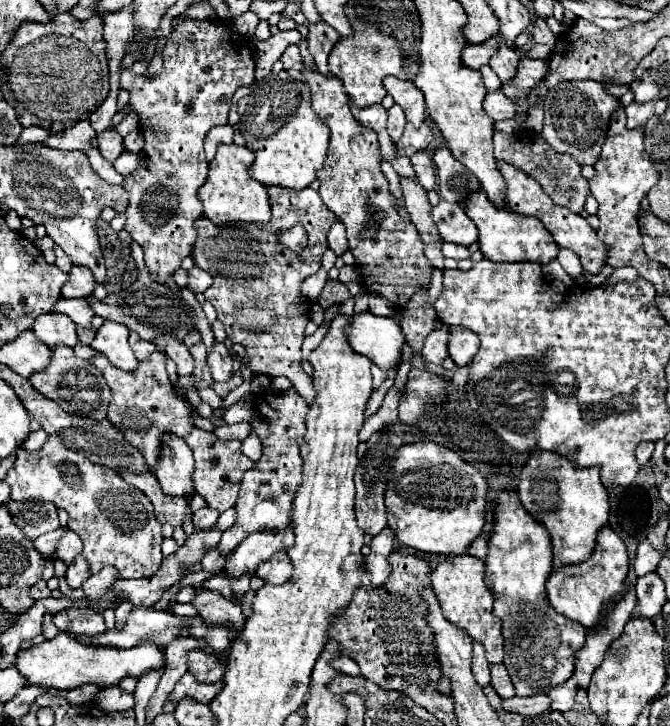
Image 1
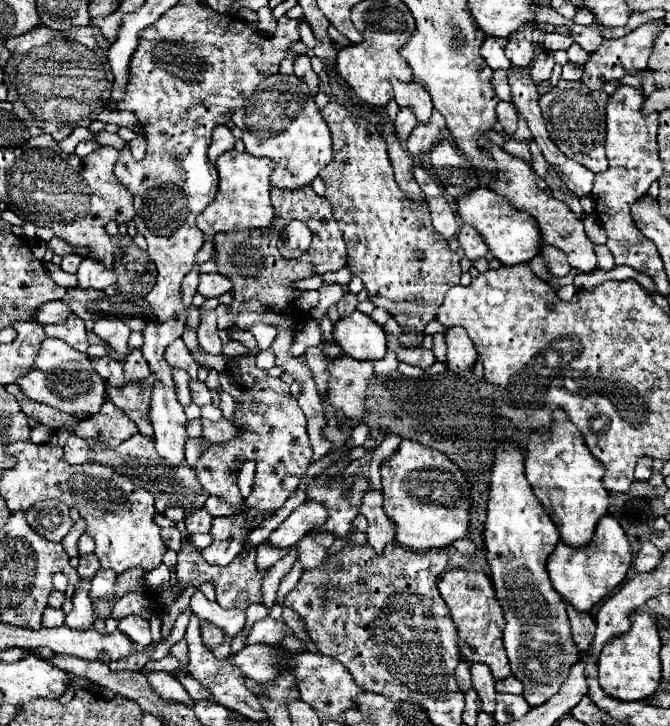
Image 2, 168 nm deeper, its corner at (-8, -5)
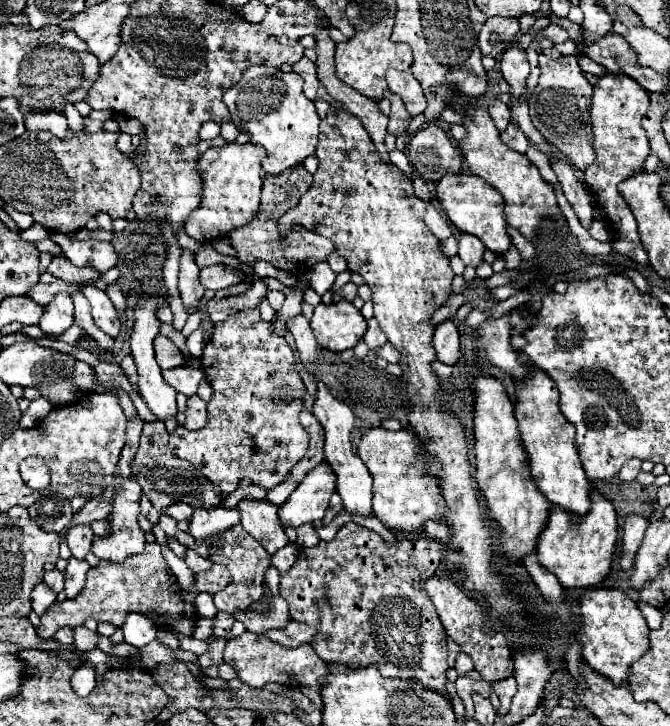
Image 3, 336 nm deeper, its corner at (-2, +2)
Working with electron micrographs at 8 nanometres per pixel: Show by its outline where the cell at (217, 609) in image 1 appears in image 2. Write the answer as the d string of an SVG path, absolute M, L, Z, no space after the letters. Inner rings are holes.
M270 616L258 620L252 626L252 632L248 636L248 642L256 644L256 642L264 642L264 644L276 644L284 638L284 622L282 620L274 620Z

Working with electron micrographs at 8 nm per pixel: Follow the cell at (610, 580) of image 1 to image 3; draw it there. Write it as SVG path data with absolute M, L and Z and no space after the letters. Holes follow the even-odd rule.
M592 491L592 509L586 515L572 515L560 507L550 509L548 525L542 531L536 557L550 573L554 573L564 589L584 589L602 583L612 567L616 541L618 541L618 521L616 511L608 499Z

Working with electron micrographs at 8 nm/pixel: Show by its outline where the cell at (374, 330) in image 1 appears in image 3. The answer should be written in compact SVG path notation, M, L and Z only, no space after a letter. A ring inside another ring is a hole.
M340 301L330 305L318 303L310 327L320 347L330 351L344 351L362 341L368 323L352 303Z

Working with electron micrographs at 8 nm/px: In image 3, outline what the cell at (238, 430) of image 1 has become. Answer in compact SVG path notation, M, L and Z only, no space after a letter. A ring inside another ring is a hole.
M194 395L188 399L188 407L186 407L186 423L184 427L190 431L196 431L200 427L204 427L208 423L208 411L206 411L206 403Z

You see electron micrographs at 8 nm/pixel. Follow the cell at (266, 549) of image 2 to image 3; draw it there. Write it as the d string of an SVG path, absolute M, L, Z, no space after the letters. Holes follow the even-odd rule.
M244 499L240 501L242 511L242 527L272 555L276 549L288 545L286 533L280 529L278 523L278 507L270 505L268 501L254 501Z

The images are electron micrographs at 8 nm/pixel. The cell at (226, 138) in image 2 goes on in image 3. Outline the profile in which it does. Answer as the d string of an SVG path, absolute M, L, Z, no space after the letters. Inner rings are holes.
M212 121L210 123L204 123L202 129L200 129L200 139L212 141L216 137L220 137L220 125L218 123L212 123Z

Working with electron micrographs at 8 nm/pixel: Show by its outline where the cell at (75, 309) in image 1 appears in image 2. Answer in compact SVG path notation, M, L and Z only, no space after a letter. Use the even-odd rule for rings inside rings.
M54 300L54 302L46 302L42 304L34 314L32 314L32 320L38 322L38 324L56 324L56 322L62 322L66 320L66 316L70 316L70 308L66 308L66 304L62 304L60 300Z

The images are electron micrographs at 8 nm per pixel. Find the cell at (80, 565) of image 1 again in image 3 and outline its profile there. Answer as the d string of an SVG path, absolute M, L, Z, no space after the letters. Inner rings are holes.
M78 525L78 527L68 529L66 539L68 539L68 547L70 547L72 555L78 561L84 561L84 557L90 553L90 545L92 545L94 533L92 533L92 529L88 525Z

